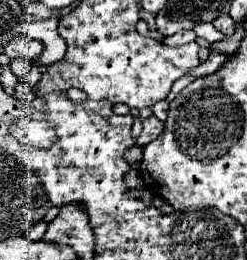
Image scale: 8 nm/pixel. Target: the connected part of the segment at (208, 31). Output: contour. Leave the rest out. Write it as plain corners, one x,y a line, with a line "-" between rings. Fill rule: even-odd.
199,23
195,29
193,29
199,37
205,37
205,39
223,39
223,33
217,31
213,27
213,23

